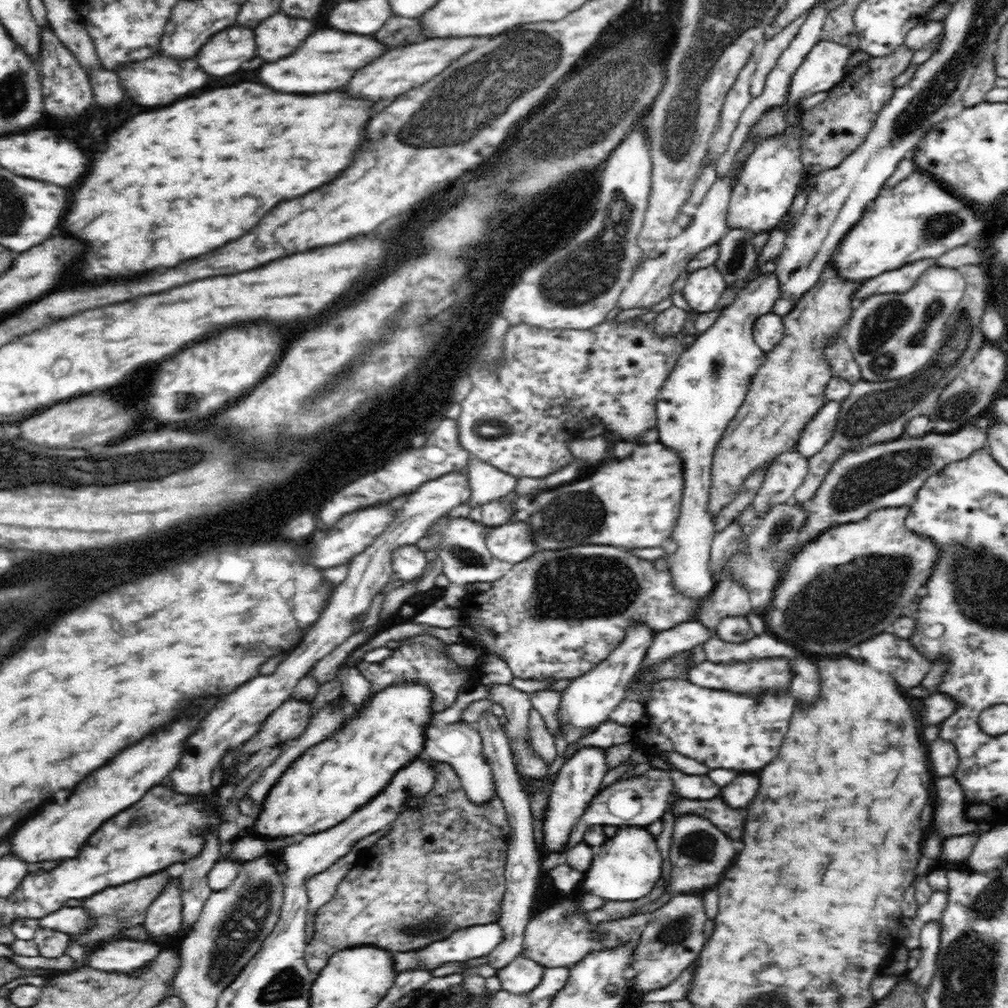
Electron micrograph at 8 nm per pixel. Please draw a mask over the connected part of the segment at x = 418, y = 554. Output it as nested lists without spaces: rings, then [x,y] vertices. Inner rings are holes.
[[[406,544],[392,554],[392,580],[413,581],[426,570],[426,554],[414,544]]]

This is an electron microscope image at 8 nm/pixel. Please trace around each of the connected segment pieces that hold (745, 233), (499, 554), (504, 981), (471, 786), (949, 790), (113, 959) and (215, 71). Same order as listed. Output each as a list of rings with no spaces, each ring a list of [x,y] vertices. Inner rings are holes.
[[[732,230],[717,244],[719,248],[718,260],[715,265],[718,272],[724,277],[726,284],[738,279],[744,279],[752,272],[757,255],[754,251],[754,238],[750,230]]]
[[[524,521],[508,522],[492,528],[485,537],[485,545],[492,556],[513,565],[540,550],[531,537],[531,528],[527,528]]]
[[[520,952],[514,961],[504,969],[496,970],[496,976],[501,981],[501,989],[512,994],[526,994],[542,980],[544,967],[537,962],[526,958]]]
[[[456,722],[454,724],[430,724],[425,728],[425,743],[421,752],[423,759],[443,761],[455,770],[459,776],[467,797],[476,803],[486,802],[495,794],[492,765],[483,755],[483,744],[480,733],[470,724]]]
[[[953,775],[946,778],[938,778],[934,782],[934,832],[941,838],[950,836],[962,836],[962,834],[974,834],[978,832],[974,823],[964,819],[964,791],[958,785]]]
[[[116,939],[89,954],[88,965],[96,970],[135,973],[149,965],[162,944],[134,939]]]
[[[232,26],[212,36],[196,54],[198,66],[208,76],[228,76],[240,68],[242,62],[256,54],[254,32],[244,26]],[[226,32],[240,32],[240,42],[230,42]]]

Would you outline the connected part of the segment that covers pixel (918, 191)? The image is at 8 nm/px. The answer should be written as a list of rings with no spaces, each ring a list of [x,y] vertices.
[[[915,172],[895,188],[881,189],[878,198],[837,244],[826,265],[833,266],[844,280],[864,282],[910,262],[937,259],[956,246],[974,242],[982,230],[984,220],[976,216],[976,211],[968,210],[964,202],[942,190],[928,174]]]

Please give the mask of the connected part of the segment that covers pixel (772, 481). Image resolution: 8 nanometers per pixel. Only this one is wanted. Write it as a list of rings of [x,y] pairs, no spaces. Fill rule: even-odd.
[[[793,450],[771,462],[752,502],[758,515],[766,514],[776,502],[786,502],[793,497],[806,478],[808,460]]]

